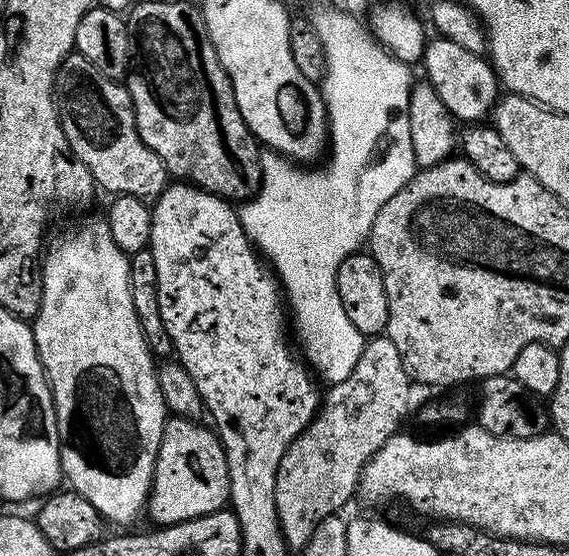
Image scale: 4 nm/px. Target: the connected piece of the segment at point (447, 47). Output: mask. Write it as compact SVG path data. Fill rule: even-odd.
M434 37L427 42L420 63L426 66L425 78L436 89L440 101L444 101L455 120L463 119L463 124L474 125L493 112L494 104L500 98L500 80L482 55L456 45L456 41L451 39Z

